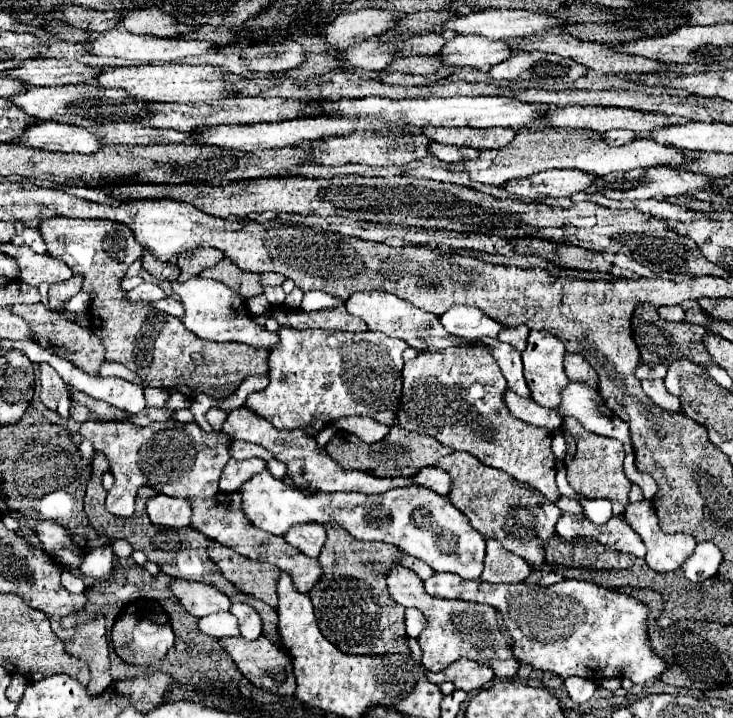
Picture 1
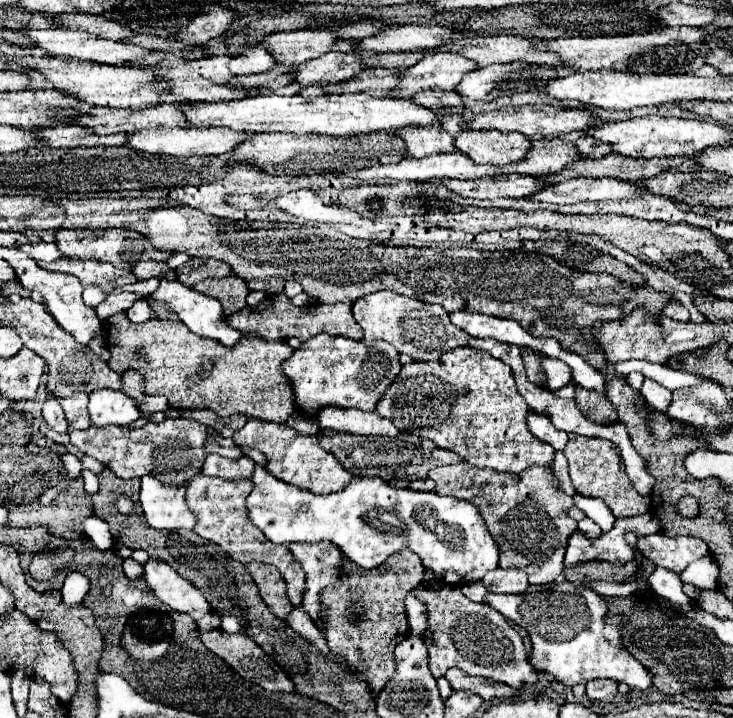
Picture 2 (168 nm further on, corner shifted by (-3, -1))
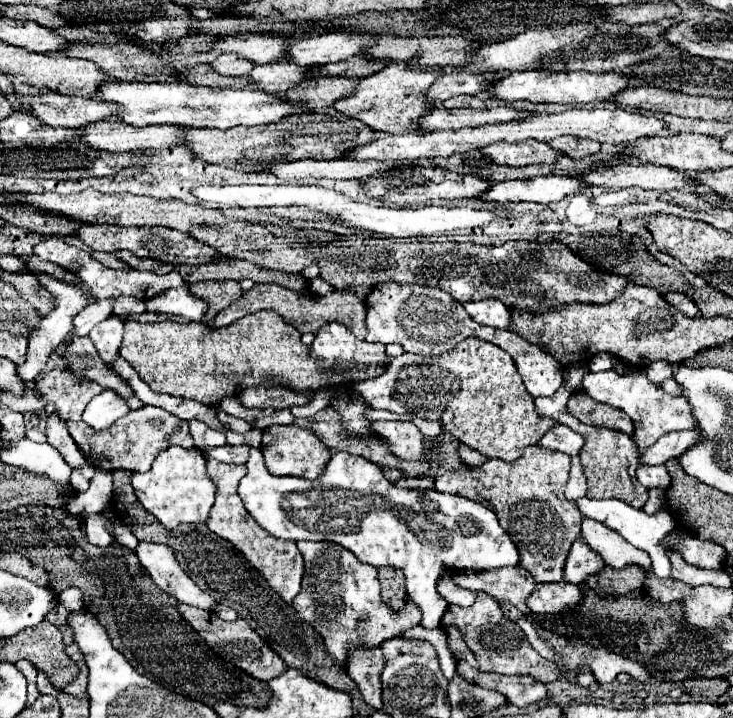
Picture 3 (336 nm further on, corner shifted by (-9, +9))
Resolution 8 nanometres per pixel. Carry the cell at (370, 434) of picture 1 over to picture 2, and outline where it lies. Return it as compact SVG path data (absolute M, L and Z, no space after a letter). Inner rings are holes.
M325 407L319 413L319 427L335 429L335 431L349 431L357 435L387 435L387 437L401 435L401 431L389 419L383 419L375 411L367 413L361 409Z

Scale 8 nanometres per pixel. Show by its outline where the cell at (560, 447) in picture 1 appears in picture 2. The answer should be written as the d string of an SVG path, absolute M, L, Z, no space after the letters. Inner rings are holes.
M562 451L555 452L553 471L554 473L557 473L557 477L559 477L559 481L561 481L561 487L563 487L563 491L567 495L573 496L576 493L576 490L572 485L569 475L568 461Z

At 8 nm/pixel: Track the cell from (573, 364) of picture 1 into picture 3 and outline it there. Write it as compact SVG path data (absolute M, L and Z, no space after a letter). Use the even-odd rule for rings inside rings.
M583 391L571 393L567 411L585 425L609 427L609 429L623 431L627 435L633 433L631 417L627 417L627 413L623 413L621 409L609 407L609 405L599 405L597 401L591 401L591 397L587 397L587 393L583 393Z

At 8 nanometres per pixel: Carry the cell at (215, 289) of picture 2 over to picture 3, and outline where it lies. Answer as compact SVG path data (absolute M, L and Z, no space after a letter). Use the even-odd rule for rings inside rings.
M199 281L199 283L191 285L189 289L193 295L197 295L209 303L209 311L207 311L203 323L213 321L221 309L229 307L235 299L239 299L243 295L243 289L237 281Z

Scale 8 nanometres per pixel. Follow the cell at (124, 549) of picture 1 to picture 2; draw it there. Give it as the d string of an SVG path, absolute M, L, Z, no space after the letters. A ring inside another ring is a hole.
M131 557L123 561L123 569L125 569L125 575L127 575L131 581L135 581L135 579L139 579L139 577L143 575L143 567L141 567L137 561L133 561Z

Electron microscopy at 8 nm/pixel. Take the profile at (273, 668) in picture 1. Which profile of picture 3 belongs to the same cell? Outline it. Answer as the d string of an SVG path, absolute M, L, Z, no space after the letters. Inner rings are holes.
M183 603L179 605L179 611L187 619L187 623L203 637L203 641L217 655L227 657L229 661L233 661L233 665L237 665L239 669L243 669L251 677L261 679L261 681L271 681L271 679L279 677L281 673L285 673L285 669L287 669L285 661L253 629L249 629L249 625L243 619L227 623L227 621L219 619L217 613L213 613L213 611L203 611L203 609L197 609L197 607L191 607L191 605L183 605Z

